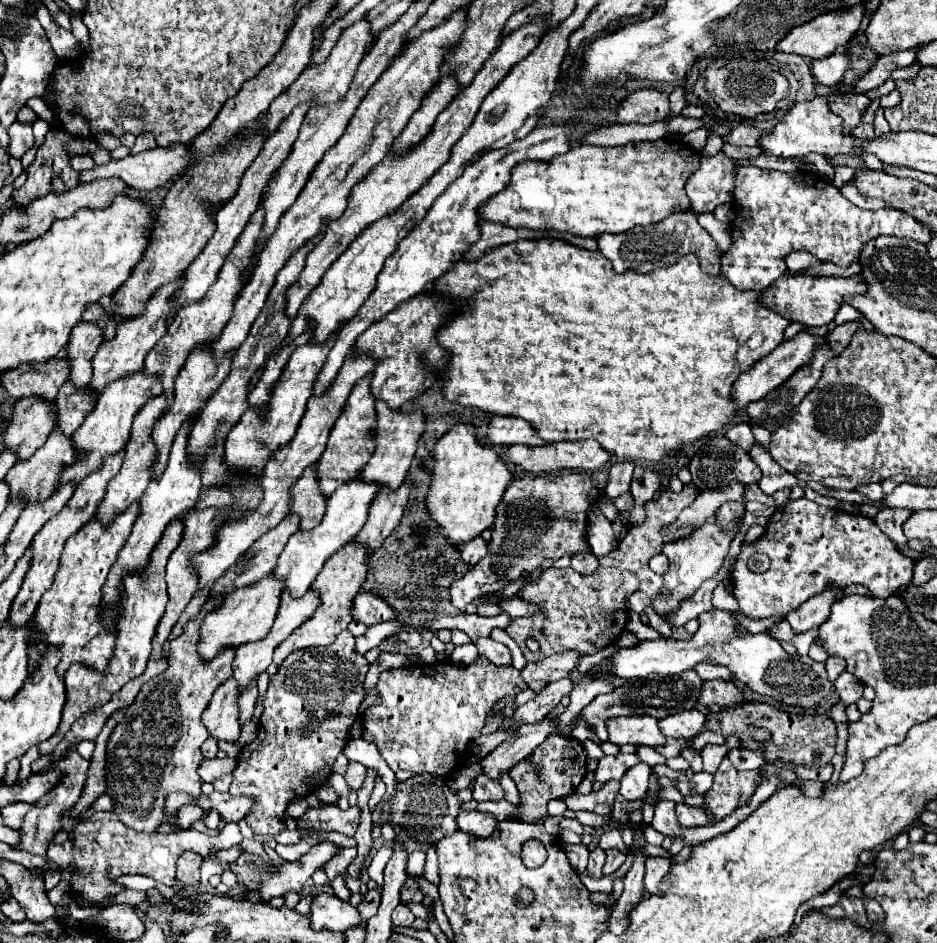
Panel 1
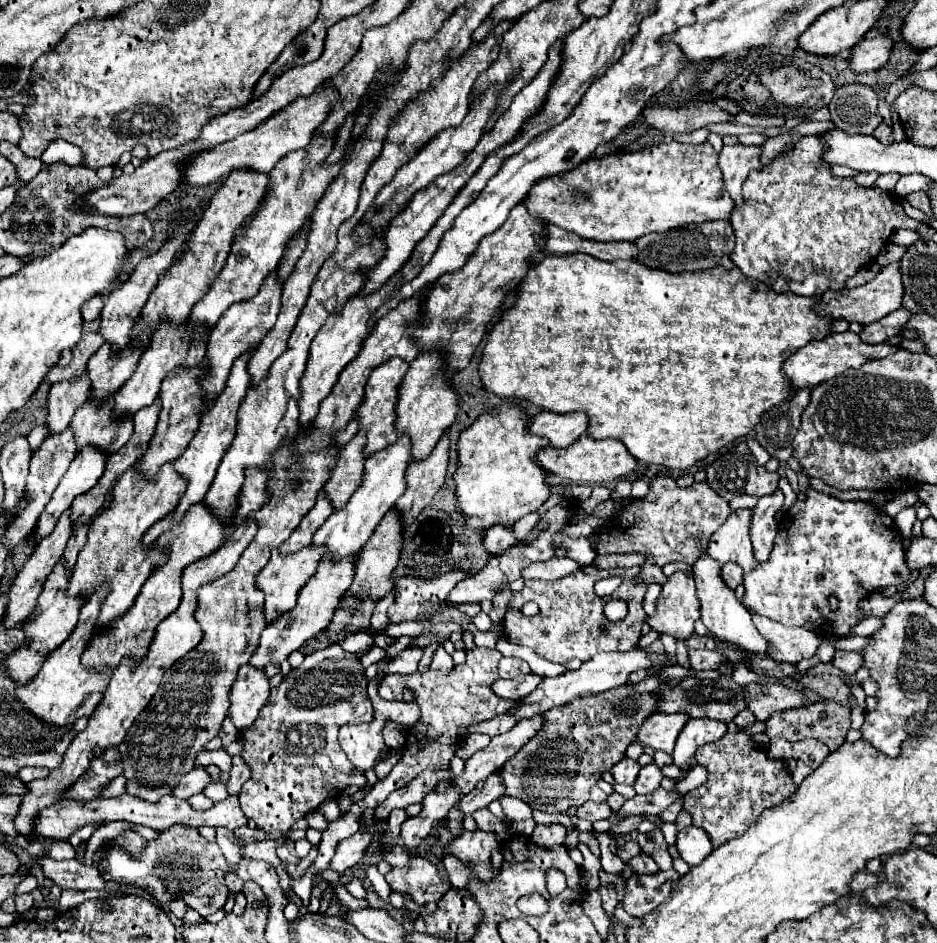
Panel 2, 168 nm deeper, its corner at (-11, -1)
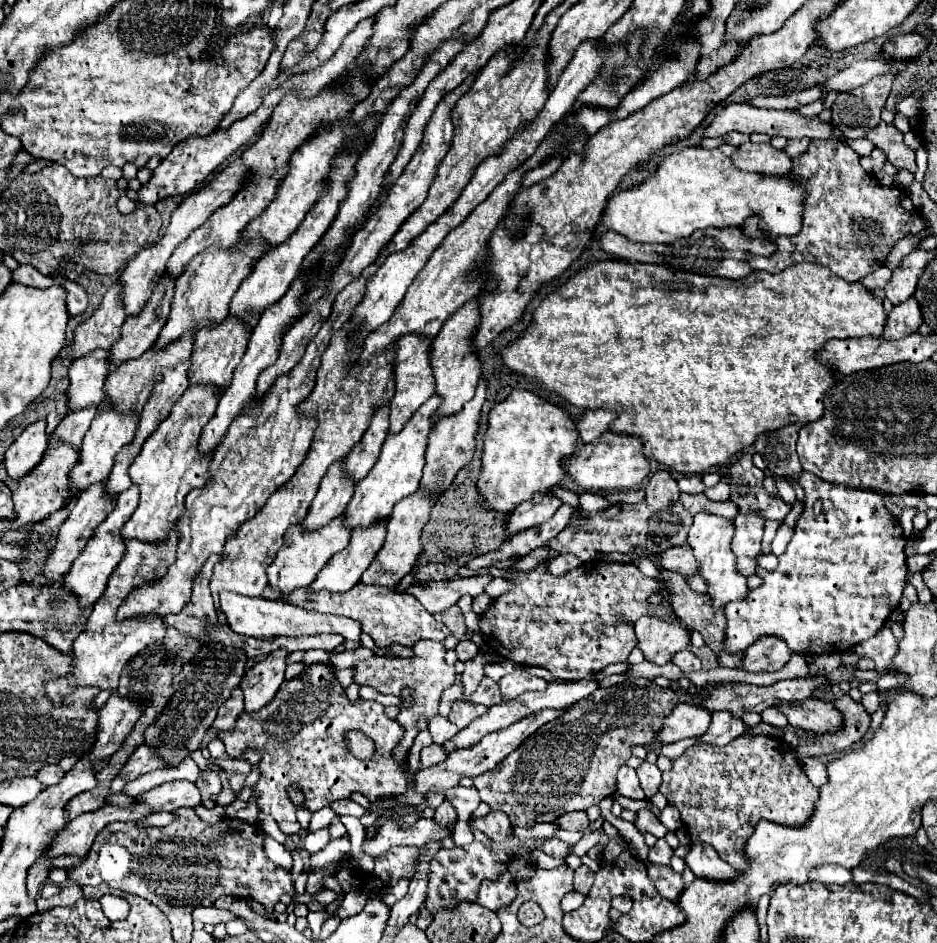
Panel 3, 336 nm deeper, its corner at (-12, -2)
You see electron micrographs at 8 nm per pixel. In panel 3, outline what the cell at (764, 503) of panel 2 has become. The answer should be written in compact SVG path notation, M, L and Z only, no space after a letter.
M739 512L735 516L735 520L733 520L735 538L731 542L735 556L757 558L763 552L763 548L761 548L763 524L765 524L765 520L759 516L759 512L749 512L749 514Z

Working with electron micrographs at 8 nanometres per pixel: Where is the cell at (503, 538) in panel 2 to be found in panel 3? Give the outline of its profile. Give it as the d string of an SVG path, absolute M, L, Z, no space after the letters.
M551 494L535 496L533 500L529 500L525 504L519 504L517 510L509 514L509 520L505 524L505 534L513 536L513 534L525 532L533 526L539 526L541 522L549 520L559 506L561 506L561 500L557 500Z

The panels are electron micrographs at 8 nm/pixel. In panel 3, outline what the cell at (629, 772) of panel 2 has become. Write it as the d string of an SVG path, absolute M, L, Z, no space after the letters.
M623 766L617 774L617 792L621 796L629 796L629 798L635 798L635 800L645 800L645 794L641 792L641 786L639 786L637 772L629 766Z

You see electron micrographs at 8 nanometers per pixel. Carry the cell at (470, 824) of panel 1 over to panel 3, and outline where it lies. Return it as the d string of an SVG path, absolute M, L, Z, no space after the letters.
M501 874L495 882L485 880L479 886L477 892L477 902L489 910L497 910L505 904L509 904L509 900L513 900L515 896L515 888L513 888L513 880L507 874Z

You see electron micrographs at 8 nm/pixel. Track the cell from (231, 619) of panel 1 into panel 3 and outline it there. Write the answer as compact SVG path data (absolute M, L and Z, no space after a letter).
M333 520L333 524L327 524L325 528L321 528L321 532L317 532L317 536L305 536L305 532L301 532L301 528L297 528L297 526L289 528L289 532L285 532L285 536L283 536L283 546L279 548L275 560L267 568L269 586L285 598L293 590L309 586L315 580L317 572L323 568L323 564L329 562L329 558L333 554L337 554L339 550L343 550L347 546L349 536L351 536L351 532L345 532L345 528L341 528L341 524L337 524L337 520Z

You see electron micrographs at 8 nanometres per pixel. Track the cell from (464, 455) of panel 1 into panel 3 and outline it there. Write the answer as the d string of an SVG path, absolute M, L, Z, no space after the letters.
M513 390L489 412L477 478L477 492L483 498L481 506L509 516L517 504L531 500L535 494L549 494L565 476L561 460L571 456L575 448L577 432L565 410L527 390Z

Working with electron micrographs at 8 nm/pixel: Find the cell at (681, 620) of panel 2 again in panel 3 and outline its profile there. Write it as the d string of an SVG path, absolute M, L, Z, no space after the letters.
M669 612L667 620L657 616L641 616L635 622L635 634L645 660L659 666L671 662L673 654L685 650L691 644L691 630L681 624L681 620Z

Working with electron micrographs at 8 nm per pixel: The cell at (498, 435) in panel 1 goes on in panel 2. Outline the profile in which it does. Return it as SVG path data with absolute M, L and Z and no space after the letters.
M542 411L540 415L532 417L530 423L530 431L534 435L546 437L552 447L572 445L576 439L580 439L580 435L586 433L586 429L588 429L588 415L584 413L558 415Z

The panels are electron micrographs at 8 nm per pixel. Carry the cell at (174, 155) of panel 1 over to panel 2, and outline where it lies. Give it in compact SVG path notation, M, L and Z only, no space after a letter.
M318 89L312 95L304 97L304 99L296 99L292 103L292 107L284 107L282 111L274 113L268 121L264 121L262 125L258 125L254 131L242 133L232 141L220 143L218 147L210 149L210 151L202 151L198 155L192 157L192 163L186 165L184 169L184 183L192 185L192 187L200 187L200 185L210 185L216 183L220 179L226 179L230 171L234 169L254 169L260 173L268 173L272 171L272 167L288 153L304 149L310 145L312 133L316 131L316 127L320 127L320 123L326 119L328 111L334 107L338 99L338 93L332 89Z

